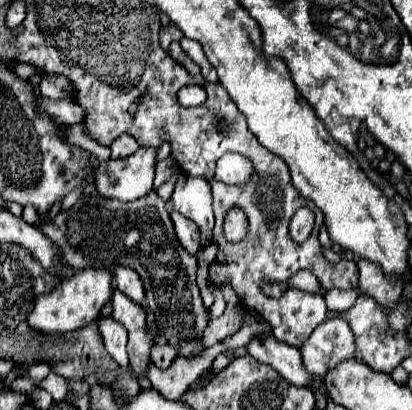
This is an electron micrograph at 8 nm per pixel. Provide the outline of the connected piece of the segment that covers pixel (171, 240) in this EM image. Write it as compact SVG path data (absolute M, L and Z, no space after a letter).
M151 190L147 196L133 200L133 202L121 202L121 200L109 200L97 194L81 196L69 210L59 210L59 214L47 222L37 226L45 236L49 236L63 254L65 264L69 264L73 270L81 268L109 268L115 266L127 266L133 268L145 288L147 296L147 310L155 320L157 330L167 338L167 344L177 348L177 356L183 358L195 358L203 352L203 330L209 324L207 312L203 308L201 296L197 292L195 274L197 274L197 258L189 254L177 240L169 212L165 202L157 196L155 190Z

